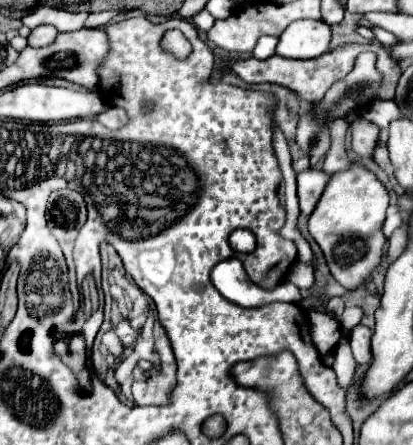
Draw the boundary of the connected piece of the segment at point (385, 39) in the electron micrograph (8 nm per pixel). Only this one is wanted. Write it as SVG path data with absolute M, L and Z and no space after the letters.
M371 27L371 31L373 31L375 39L377 39L381 45L387 45L387 47L397 45L397 37L391 35L389 31L385 31L385 29L381 29L381 27Z

